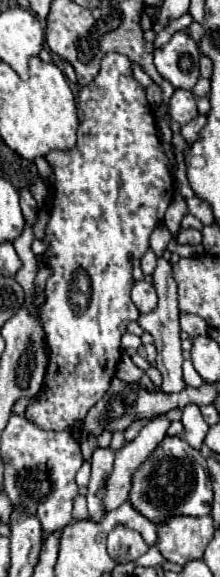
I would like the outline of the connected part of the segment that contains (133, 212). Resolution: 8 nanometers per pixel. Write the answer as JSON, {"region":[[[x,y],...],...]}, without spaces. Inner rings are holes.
{"region":[[[110,52],[104,56],[102,60],[102,68],[98,72],[98,76],[80,90],[80,106],[82,106],[82,122],[78,128],[78,142],[70,152],[50,152],[46,156],[46,160],[52,164],[54,168],[54,176],[52,176],[52,212],[50,212],[50,222],[46,228],[46,240],[50,242],[50,248],[46,250],[48,254],[52,254],[50,258],[50,266],[54,270],[54,274],[48,278],[46,282],[46,304],[40,308],[40,320],[46,322],[46,340],[48,340],[48,366],[46,366],[46,376],[44,376],[44,384],[42,390],[38,392],[38,398],[34,402],[30,402],[26,406],[26,420],[34,420],[34,424],[38,424],[38,428],[50,428],[50,430],[72,430],[74,424],[78,420],[82,420],[86,416],[86,412],[106,394],[106,390],[110,388],[110,380],[116,374],[116,364],[120,362],[120,338],[126,332],[126,324],[136,320],[140,316],[138,308],[132,304],[130,300],[130,290],[132,290],[132,264],[130,258],[140,258],[150,246],[148,246],[148,238],[154,232],[154,228],[160,224],[160,206],[166,208],[172,202],[174,196],[174,178],[170,176],[170,168],[168,168],[168,158],[164,154],[164,148],[158,140],[156,134],[156,120],[150,112],[146,94],[144,94],[144,86],[140,82],[134,80],[132,76],[132,62],[116,52]]]}

